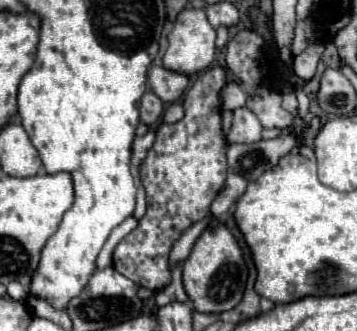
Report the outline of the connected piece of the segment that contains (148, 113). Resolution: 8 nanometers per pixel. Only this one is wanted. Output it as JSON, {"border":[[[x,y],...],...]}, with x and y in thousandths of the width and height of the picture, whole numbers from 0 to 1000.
{"border":[[[409,275],[409,281],[398,287],[398,305],[392,305],[398,372],[409,372],[409,378],[420,378],[420,384],[437,378],[437,372],[448,366],[448,353],[454,353],[454,335],[459,335],[454,299],[448,299],[437,281]]]}

